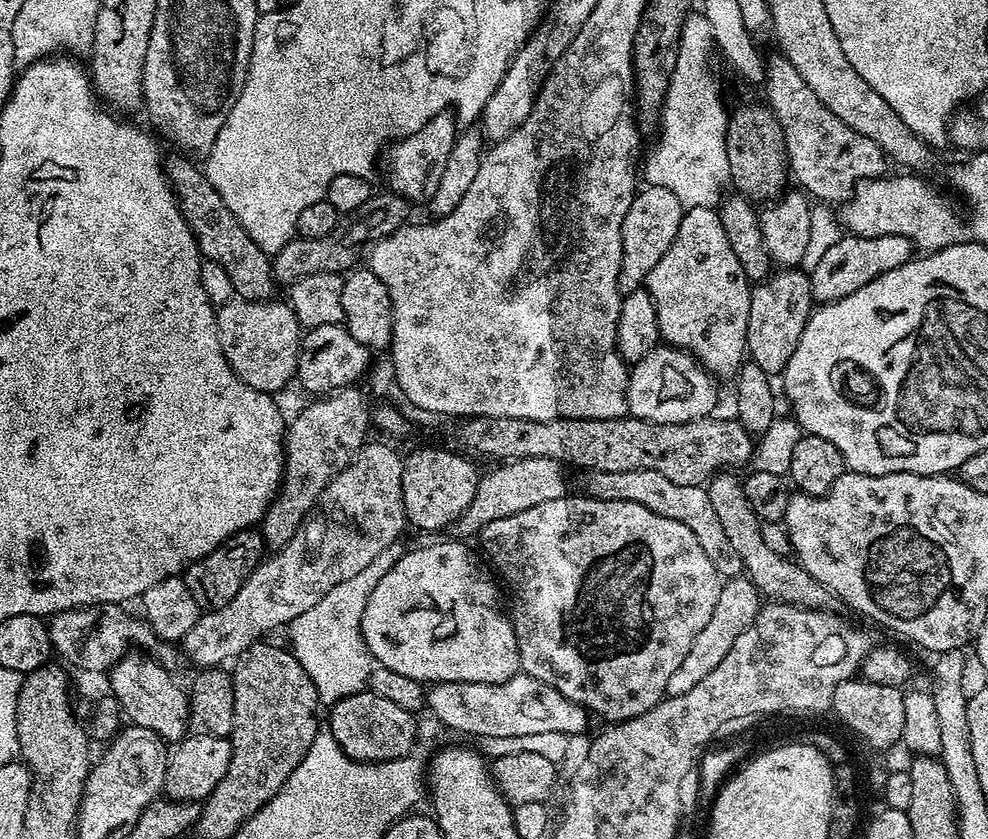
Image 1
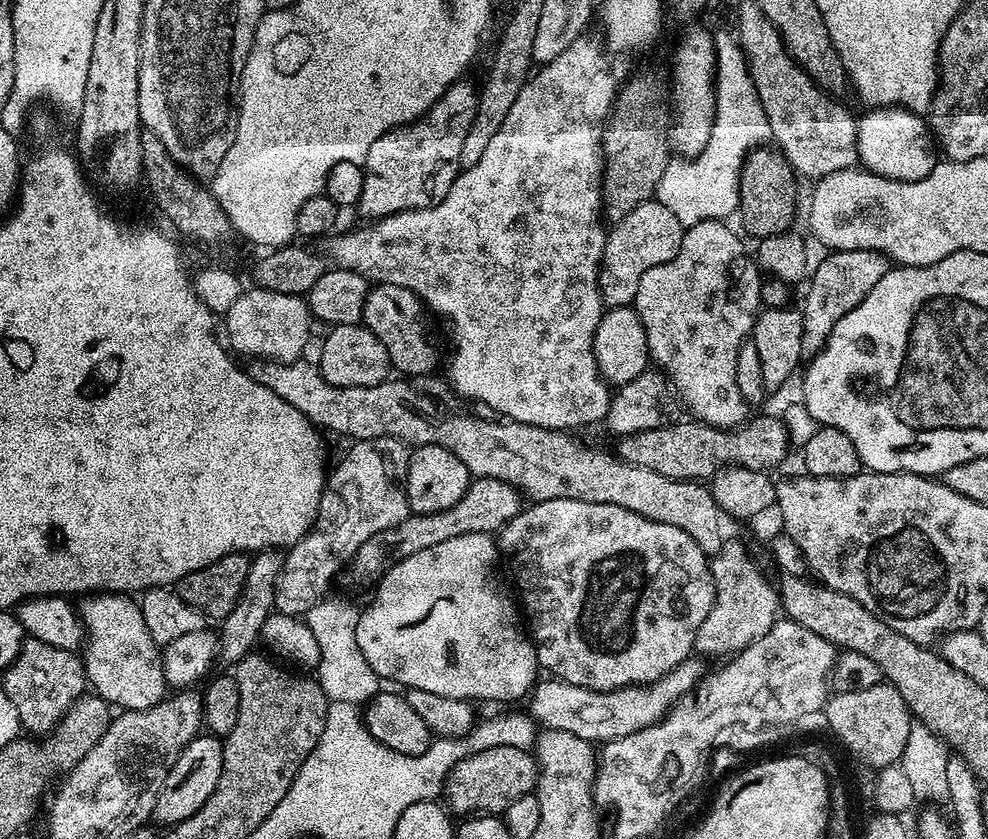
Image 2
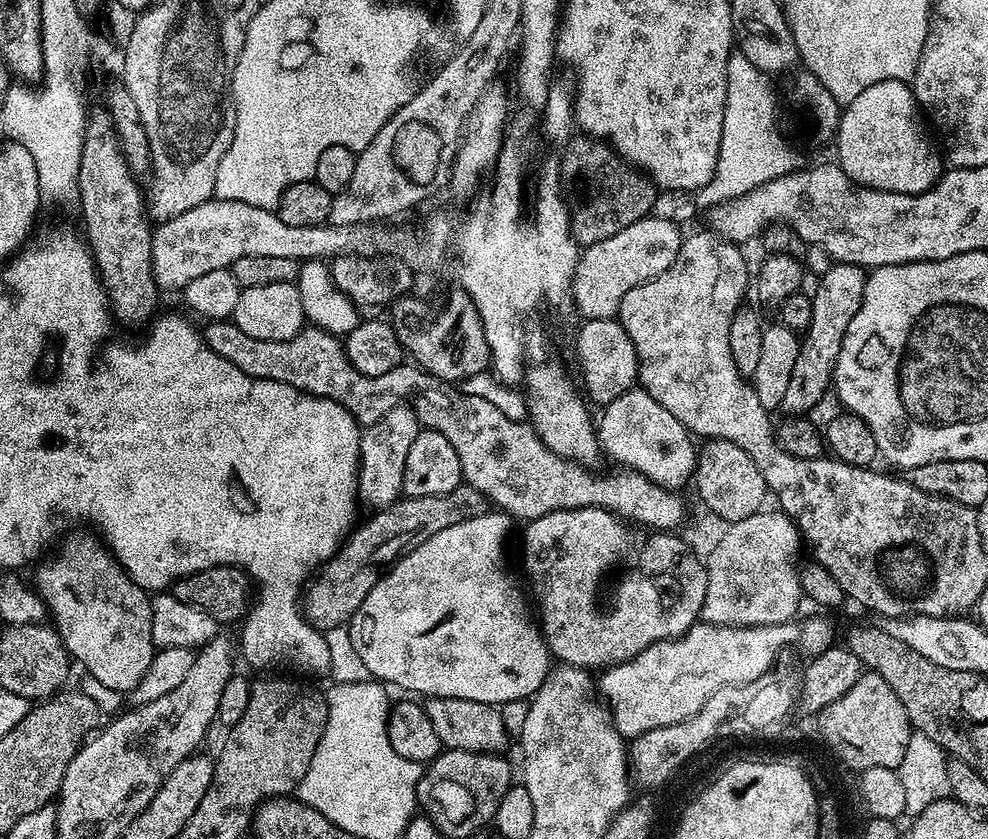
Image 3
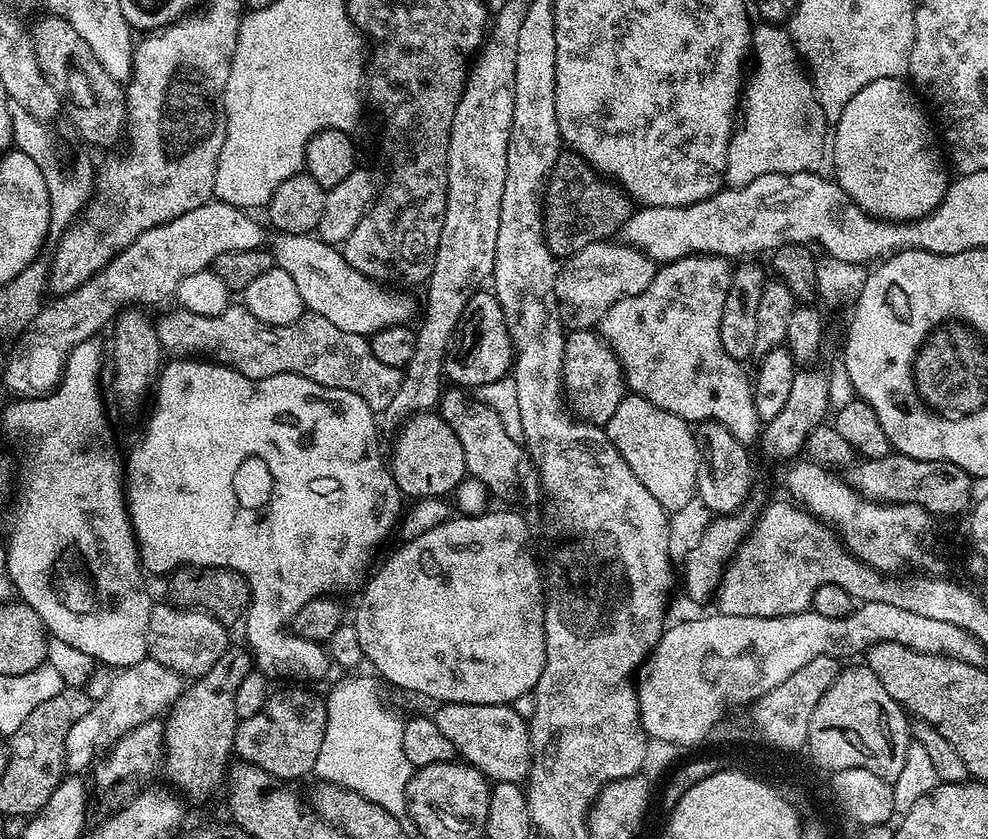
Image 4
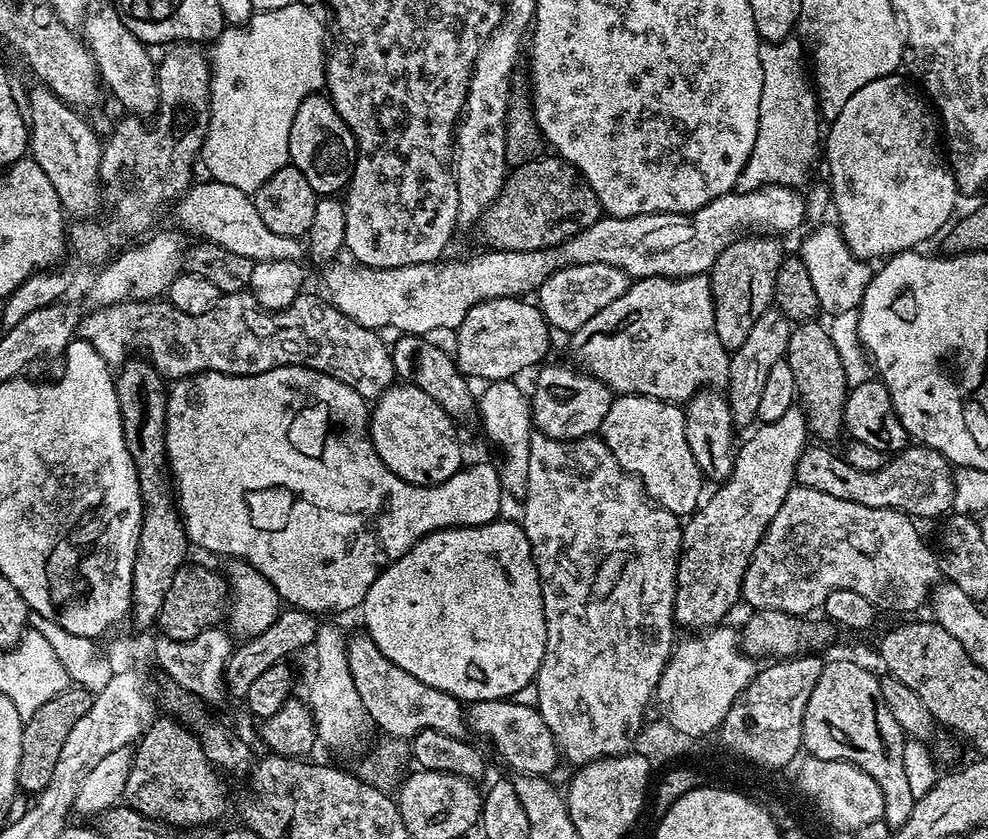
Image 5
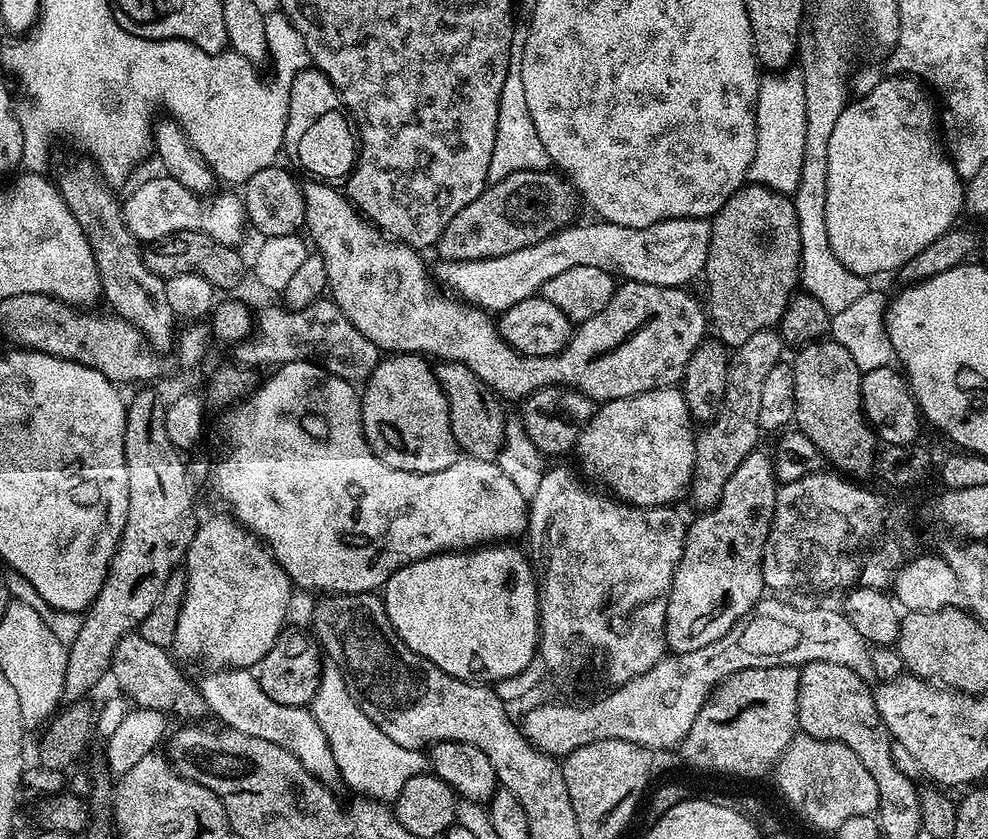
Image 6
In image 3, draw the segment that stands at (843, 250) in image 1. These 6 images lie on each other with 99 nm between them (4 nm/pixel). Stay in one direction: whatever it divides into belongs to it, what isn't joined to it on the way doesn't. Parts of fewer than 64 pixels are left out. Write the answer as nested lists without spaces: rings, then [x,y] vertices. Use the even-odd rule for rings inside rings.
[[[833,263],[826,274],[822,274],[815,281],[816,292],[811,293],[812,313],[810,314],[810,326],[800,336],[800,349],[798,359],[794,361],[794,371],[790,377],[790,383],[786,390],[786,398],[782,398],[782,409],[789,417],[803,417],[823,396],[829,395],[834,384],[834,373],[838,362],[838,350],[842,350],[842,338],[846,338],[846,326],[850,326],[850,321],[854,319],[854,314],[858,314],[858,306],[862,306],[864,297],[864,282],[866,279],[865,269],[853,264]]]

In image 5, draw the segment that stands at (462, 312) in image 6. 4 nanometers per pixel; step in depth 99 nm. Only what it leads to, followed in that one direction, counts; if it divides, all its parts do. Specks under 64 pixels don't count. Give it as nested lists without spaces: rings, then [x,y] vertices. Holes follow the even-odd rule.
[[[646,276],[629,283],[622,298],[610,302],[606,310],[598,310],[586,326],[571,333],[571,359],[583,371],[601,380],[613,393],[625,396],[653,396],[669,404],[683,405],[695,392],[705,386],[724,386],[728,383],[730,352],[718,342],[714,326],[712,281],[702,276]]]

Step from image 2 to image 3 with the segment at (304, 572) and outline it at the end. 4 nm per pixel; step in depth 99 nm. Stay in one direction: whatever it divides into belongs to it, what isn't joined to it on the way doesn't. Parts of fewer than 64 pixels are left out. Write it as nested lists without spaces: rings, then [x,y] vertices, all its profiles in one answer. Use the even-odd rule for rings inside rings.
[[[401,406],[390,410],[378,418],[378,422],[367,425],[360,437],[360,468],[357,476],[357,493],[359,499],[379,510],[388,507],[401,497],[404,487],[404,474],[407,455],[411,443],[422,431],[422,420],[408,409]]]

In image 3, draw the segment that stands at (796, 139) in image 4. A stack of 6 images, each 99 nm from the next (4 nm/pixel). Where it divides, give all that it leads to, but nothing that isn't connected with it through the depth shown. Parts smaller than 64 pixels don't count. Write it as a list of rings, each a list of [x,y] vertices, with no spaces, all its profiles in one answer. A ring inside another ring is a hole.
[[[739,50],[733,51],[728,60],[726,106],[722,118],[718,162],[710,180],[694,196],[694,200],[701,204],[701,209],[707,210],[715,204],[724,204],[774,178],[782,178],[797,171],[797,149],[785,139],[778,127],[776,96],[772,93],[772,84],[768,80],[771,79],[757,70]]]

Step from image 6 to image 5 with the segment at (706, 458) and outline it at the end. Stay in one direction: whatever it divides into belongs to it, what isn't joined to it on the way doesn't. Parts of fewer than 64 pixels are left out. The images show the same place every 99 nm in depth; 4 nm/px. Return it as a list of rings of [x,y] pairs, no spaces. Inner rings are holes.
[[[770,307],[764,311],[762,318],[758,318],[758,322],[754,322],[750,334],[746,334],[746,342],[742,342],[742,346],[738,346],[731,353],[726,395],[732,411],[733,425],[740,426],[756,420],[758,401],[762,398],[766,374],[770,374],[771,368],[787,357],[793,327],[793,321],[785,318],[779,308]]]

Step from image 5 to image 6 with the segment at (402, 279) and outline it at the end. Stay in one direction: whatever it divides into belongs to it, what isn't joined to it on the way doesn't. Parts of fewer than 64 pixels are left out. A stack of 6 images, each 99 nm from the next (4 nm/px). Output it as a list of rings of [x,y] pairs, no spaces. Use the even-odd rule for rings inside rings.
[[[674,218],[673,220],[654,222],[654,226],[645,228],[627,228],[603,222],[580,223],[576,222],[571,226],[565,226],[534,246],[526,246],[522,250],[502,254],[502,258],[467,260],[466,262],[440,260],[437,263],[437,268],[434,268],[435,283],[445,293],[459,298],[463,303],[472,305],[473,308],[482,308],[489,314],[499,314],[505,312],[510,306],[537,295],[547,280],[558,278],[558,274],[571,270],[573,266],[598,266],[598,270],[606,270],[624,282],[633,280],[667,288],[683,288],[691,285],[691,280],[695,276],[699,277],[704,271],[704,263],[710,250],[710,234],[712,233],[712,225],[707,219]]]

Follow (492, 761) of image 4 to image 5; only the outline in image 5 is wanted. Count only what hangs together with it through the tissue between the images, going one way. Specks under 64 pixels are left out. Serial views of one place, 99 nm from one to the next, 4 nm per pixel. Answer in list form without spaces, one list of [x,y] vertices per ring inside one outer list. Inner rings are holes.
[[[512,698],[506,700],[477,700],[469,703],[466,708],[466,724],[472,728],[484,740],[492,743],[494,751],[500,755],[500,760],[508,768],[513,768],[513,773],[521,776],[543,776],[547,777],[548,772],[556,768],[556,763],[561,763],[562,757],[559,748],[556,746],[556,739],[550,734],[550,726],[542,718],[539,708],[530,705],[518,705]]]

